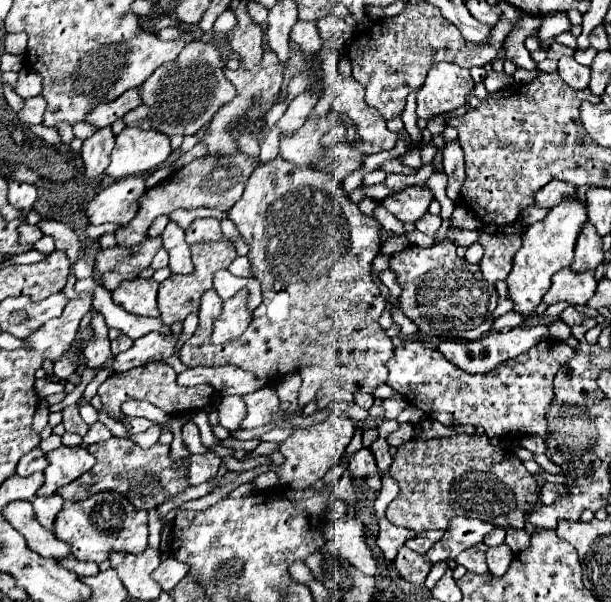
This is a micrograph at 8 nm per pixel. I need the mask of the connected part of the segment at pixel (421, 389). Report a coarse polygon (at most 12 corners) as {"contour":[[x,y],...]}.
{"contour":[[548,338],[468,374],[406,342],[386,382],[444,426],[548,438],[552,380],[576,350]]}

